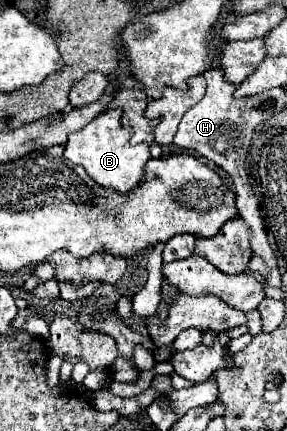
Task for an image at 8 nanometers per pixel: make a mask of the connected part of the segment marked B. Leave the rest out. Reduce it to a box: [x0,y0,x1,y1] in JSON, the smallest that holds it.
[65,110,151,192]

